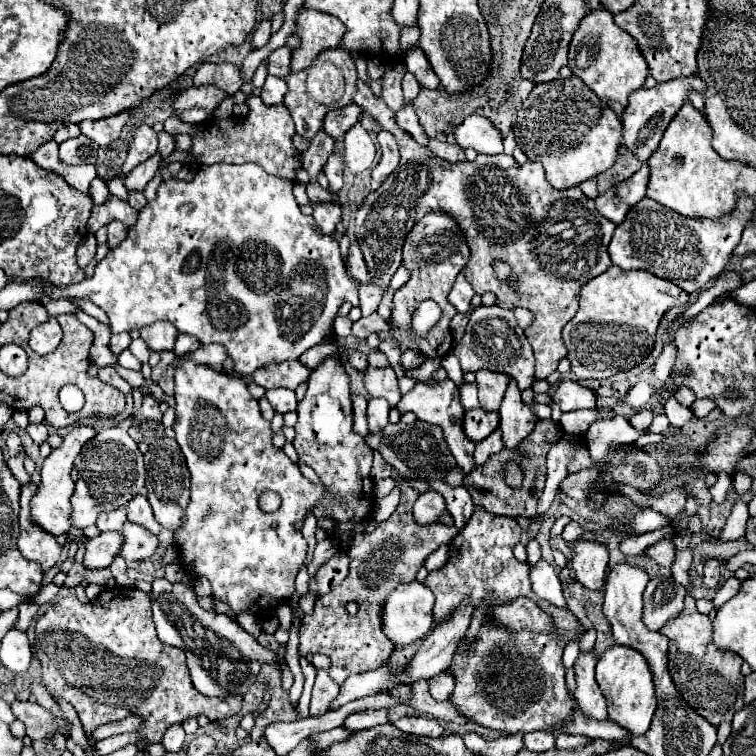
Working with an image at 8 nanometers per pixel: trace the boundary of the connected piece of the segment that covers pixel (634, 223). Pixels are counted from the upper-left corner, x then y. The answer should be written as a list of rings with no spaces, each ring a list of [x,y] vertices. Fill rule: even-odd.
[[[739,194],[735,212],[719,220],[687,220],[677,212],[663,208],[659,202],[643,198],[629,210],[627,220],[615,228],[609,244],[609,256],[621,270],[647,270],[693,294],[703,290],[729,262],[731,252],[739,244],[741,232],[751,216],[753,200],[743,194]]]

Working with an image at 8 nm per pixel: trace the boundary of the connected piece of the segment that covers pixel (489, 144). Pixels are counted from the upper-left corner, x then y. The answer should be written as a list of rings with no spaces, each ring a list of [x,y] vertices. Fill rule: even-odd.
[[[469,116],[455,128],[455,142],[461,148],[473,148],[479,154],[499,154],[503,152],[503,140],[499,130],[483,116]]]

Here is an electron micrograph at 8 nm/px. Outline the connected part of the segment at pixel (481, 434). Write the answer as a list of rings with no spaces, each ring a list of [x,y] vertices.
[[[475,408],[475,410],[467,410],[463,416],[463,432],[475,444],[487,438],[497,426],[499,426],[497,412],[483,412],[481,408]]]

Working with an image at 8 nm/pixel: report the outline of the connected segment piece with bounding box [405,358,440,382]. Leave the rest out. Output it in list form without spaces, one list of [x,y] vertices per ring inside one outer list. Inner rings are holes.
[[[430,359],[430,363],[425,363],[418,368],[412,370],[405,370],[405,376],[410,377],[416,381],[427,381],[432,373],[440,367],[440,359]]]

